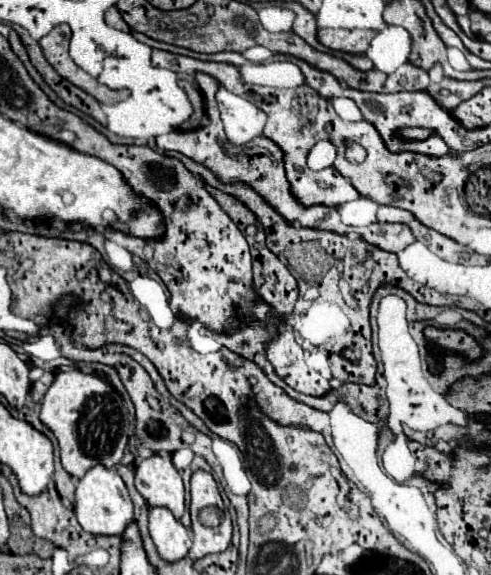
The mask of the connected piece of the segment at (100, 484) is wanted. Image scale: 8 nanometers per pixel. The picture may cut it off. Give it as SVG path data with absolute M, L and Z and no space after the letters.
M96 465L92 467L76 485L76 505L74 513L78 517L78 523L82 525L84 531L92 535L122 535L126 527L134 521L134 511L132 511L132 499L126 491L124 481L120 475L112 473L110 469Z

